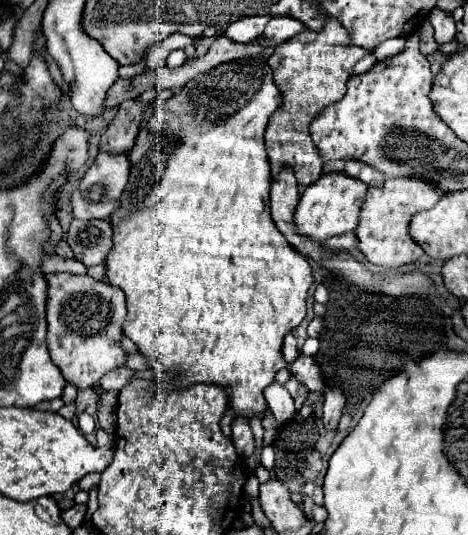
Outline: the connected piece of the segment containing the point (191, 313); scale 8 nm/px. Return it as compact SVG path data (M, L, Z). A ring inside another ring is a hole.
M243 58L215 66L213 70L199 74L191 82L187 82L179 94L173 94L167 102L157 106L157 110L143 112L143 120L139 126L139 134L135 146L129 152L129 182L121 194L119 208L111 214L111 228L113 228L113 246L107 254L105 268L107 268L107 284L121 288L125 292L127 316L123 322L123 334L137 344L141 356L145 356L159 376L155 398L165 390L167 374L173 374L173 382L181 388L191 384L217 384L227 392L229 408L233 410L235 418L263 418L267 410L267 402L263 390L275 380L275 374L281 368L287 368L287 362L281 358L281 346L287 332L295 330L301 320L305 318L305 304L309 286L313 284L311 266L305 256L295 252L285 240L285 236L277 230L275 222L271 220L269 210L269 186L271 186L271 168L267 162L265 152L265 128L269 116L279 108L279 88L273 82L273 72L267 62L257 58Z

